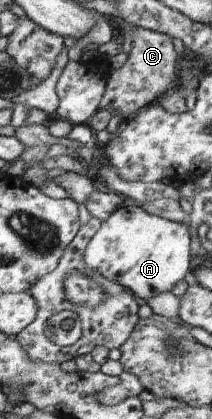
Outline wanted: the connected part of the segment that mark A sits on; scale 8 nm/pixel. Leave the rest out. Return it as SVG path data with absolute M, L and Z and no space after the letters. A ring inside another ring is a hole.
M127 201L118 206L108 219L101 221L96 235L87 245L85 262L88 272L100 272L106 279L114 280L127 287L138 297L138 301L145 303L147 299L159 293L170 292L172 287L178 281L182 281L190 271L190 235L188 226L151 214L142 207L142 204Z

